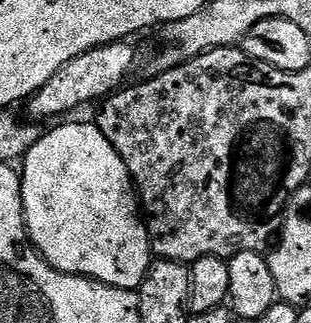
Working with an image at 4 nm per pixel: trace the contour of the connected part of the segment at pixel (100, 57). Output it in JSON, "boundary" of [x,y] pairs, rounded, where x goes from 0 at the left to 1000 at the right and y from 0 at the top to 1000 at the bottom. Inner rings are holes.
{"boundary":[[[412,124],[370,127],[357,139],[322,139],[312,152],[228,183],[228,195],[215,195],[174,238],[151,245],[132,279],[93,303],[87,334],[96,356],[90,359],[96,365],[196,362],[206,350],[280,322],[283,313],[322,316],[379,285],[418,248],[415,223],[441,189],[441,164],[415,136]]]}

